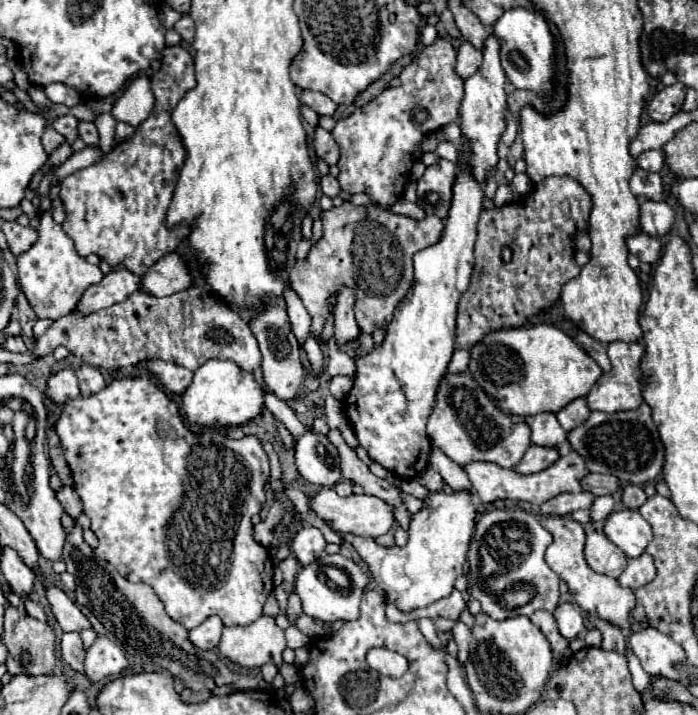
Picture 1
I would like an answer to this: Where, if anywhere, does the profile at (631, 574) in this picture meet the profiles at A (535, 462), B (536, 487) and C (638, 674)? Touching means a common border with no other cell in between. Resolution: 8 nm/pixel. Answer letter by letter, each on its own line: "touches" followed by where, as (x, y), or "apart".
A: apart
B: apart
C: apart

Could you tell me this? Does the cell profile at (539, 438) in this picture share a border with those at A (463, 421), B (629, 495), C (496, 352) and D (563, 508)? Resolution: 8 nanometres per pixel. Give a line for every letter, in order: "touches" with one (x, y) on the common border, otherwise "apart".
A: touches (530, 431)
B: apart
C: touches (540, 413)
D: apart

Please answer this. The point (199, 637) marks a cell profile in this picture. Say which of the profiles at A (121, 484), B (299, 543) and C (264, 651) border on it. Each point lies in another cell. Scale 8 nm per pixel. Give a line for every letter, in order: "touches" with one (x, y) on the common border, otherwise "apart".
A: touches (207, 618)
B: apart
C: touches (220, 637)

